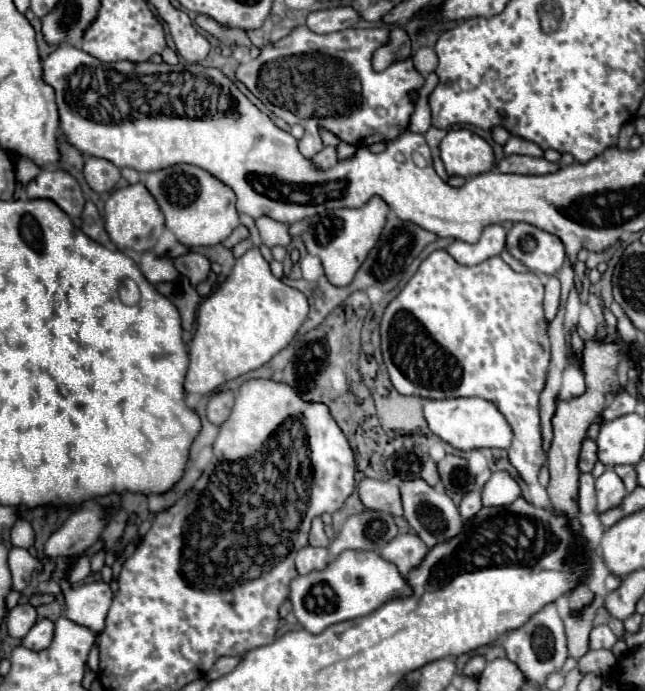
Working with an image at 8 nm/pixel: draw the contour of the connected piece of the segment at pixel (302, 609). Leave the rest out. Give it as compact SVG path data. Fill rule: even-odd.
M343 551L335 557L335 561L327 563L323 571L311 571L307 575L297 575L291 581L289 601L293 607L293 615L297 617L299 625L309 633L321 633L329 625L363 617L381 607L385 601L393 597L411 595L411 587L399 575L395 565L383 561L373 551Z

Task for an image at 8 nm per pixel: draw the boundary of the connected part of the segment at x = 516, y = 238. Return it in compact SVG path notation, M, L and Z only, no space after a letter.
M515 223L507 233L507 251L529 269L553 275L561 269L565 247L561 239L529 223Z

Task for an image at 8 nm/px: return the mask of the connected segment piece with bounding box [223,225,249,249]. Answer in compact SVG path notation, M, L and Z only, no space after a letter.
M241 225L241 227L237 227L237 229L223 241L223 245L225 245L227 249L231 249L231 247L235 247L239 241L243 241L245 237L249 237L249 231Z

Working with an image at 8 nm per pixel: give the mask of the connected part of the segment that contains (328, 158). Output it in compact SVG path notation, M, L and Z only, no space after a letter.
M323 147L315 157L313 157L315 165L319 165L321 169L329 169L331 165L337 163L337 147Z

